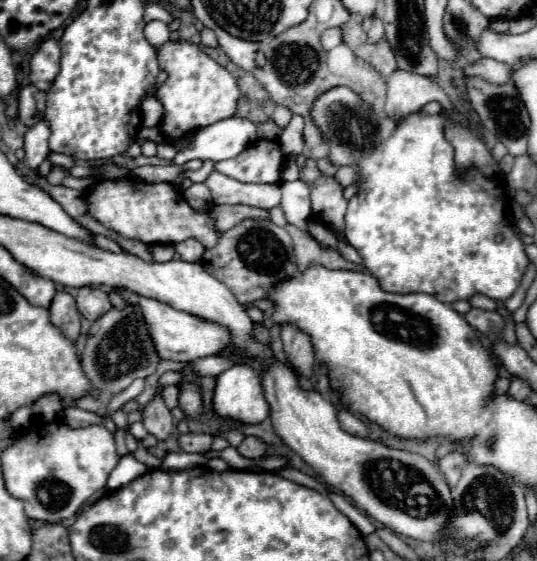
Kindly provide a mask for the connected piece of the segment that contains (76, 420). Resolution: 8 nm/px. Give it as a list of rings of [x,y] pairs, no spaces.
[[[66,409],[64,411],[64,421],[66,421],[66,425],[70,425],[70,427],[88,427],[88,425],[92,425],[92,423],[98,423],[98,417],[94,417],[96,421],[90,421],[88,419],[90,417],[90,413],[86,413],[86,411],[82,411],[82,409]]]

